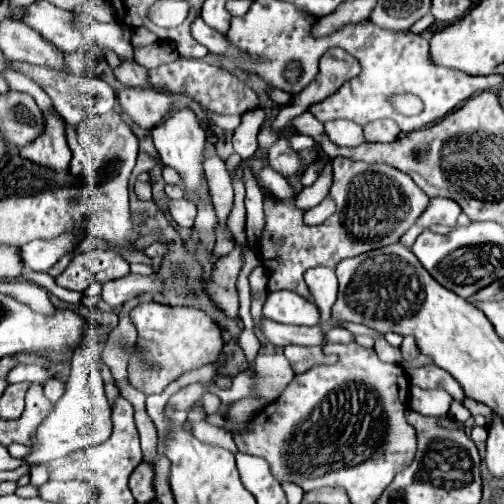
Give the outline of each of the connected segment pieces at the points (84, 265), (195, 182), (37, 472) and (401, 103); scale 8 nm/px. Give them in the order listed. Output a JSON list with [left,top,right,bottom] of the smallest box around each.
[[56,250,128,292],[152,110,206,206],[30,464,49,487],[392,94,422,114]]

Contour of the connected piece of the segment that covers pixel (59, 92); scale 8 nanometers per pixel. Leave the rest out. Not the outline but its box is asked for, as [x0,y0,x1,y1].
[10,62,116,126]

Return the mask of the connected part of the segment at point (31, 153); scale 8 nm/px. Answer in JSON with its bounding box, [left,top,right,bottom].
[20,114,72,172]

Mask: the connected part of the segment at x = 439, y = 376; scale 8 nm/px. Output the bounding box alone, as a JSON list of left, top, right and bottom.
[408,366,466,402]

